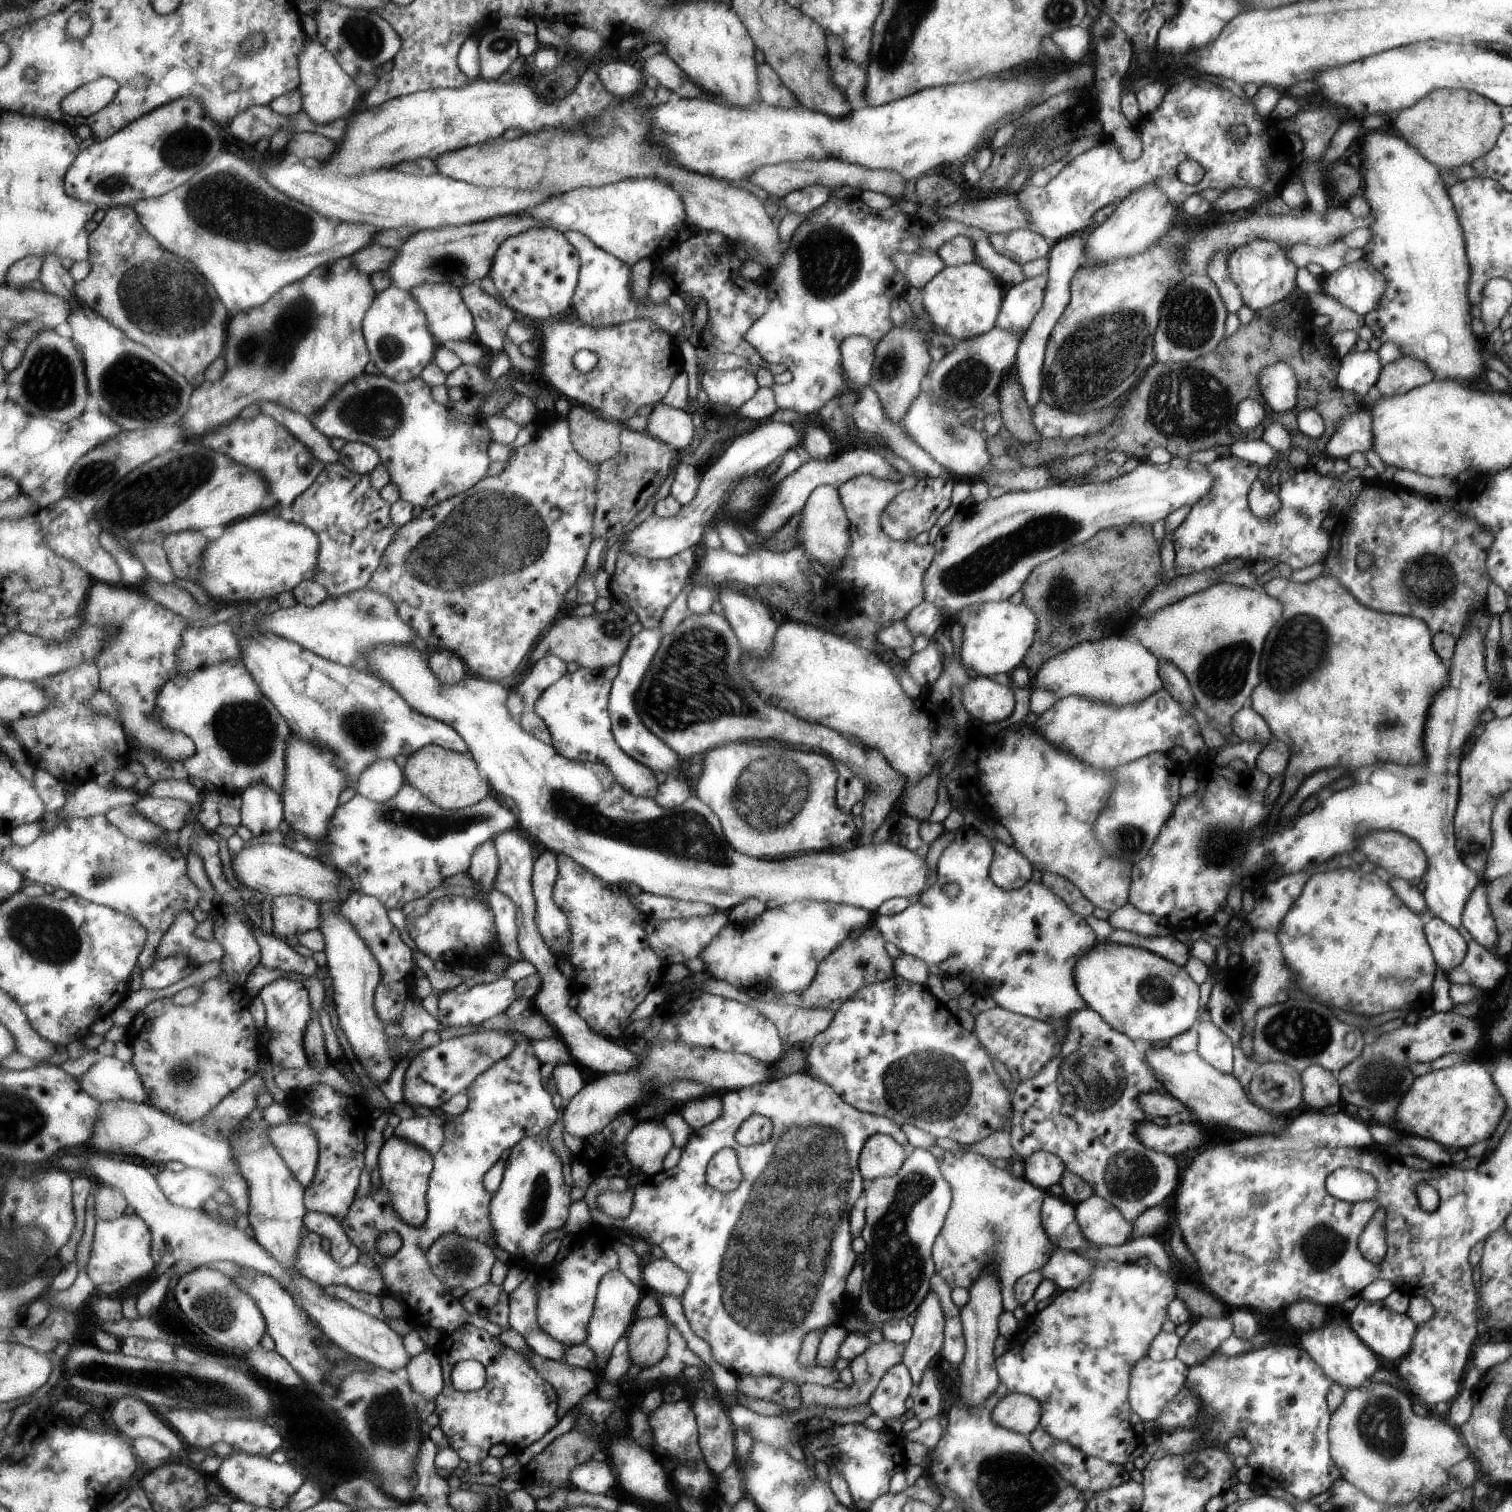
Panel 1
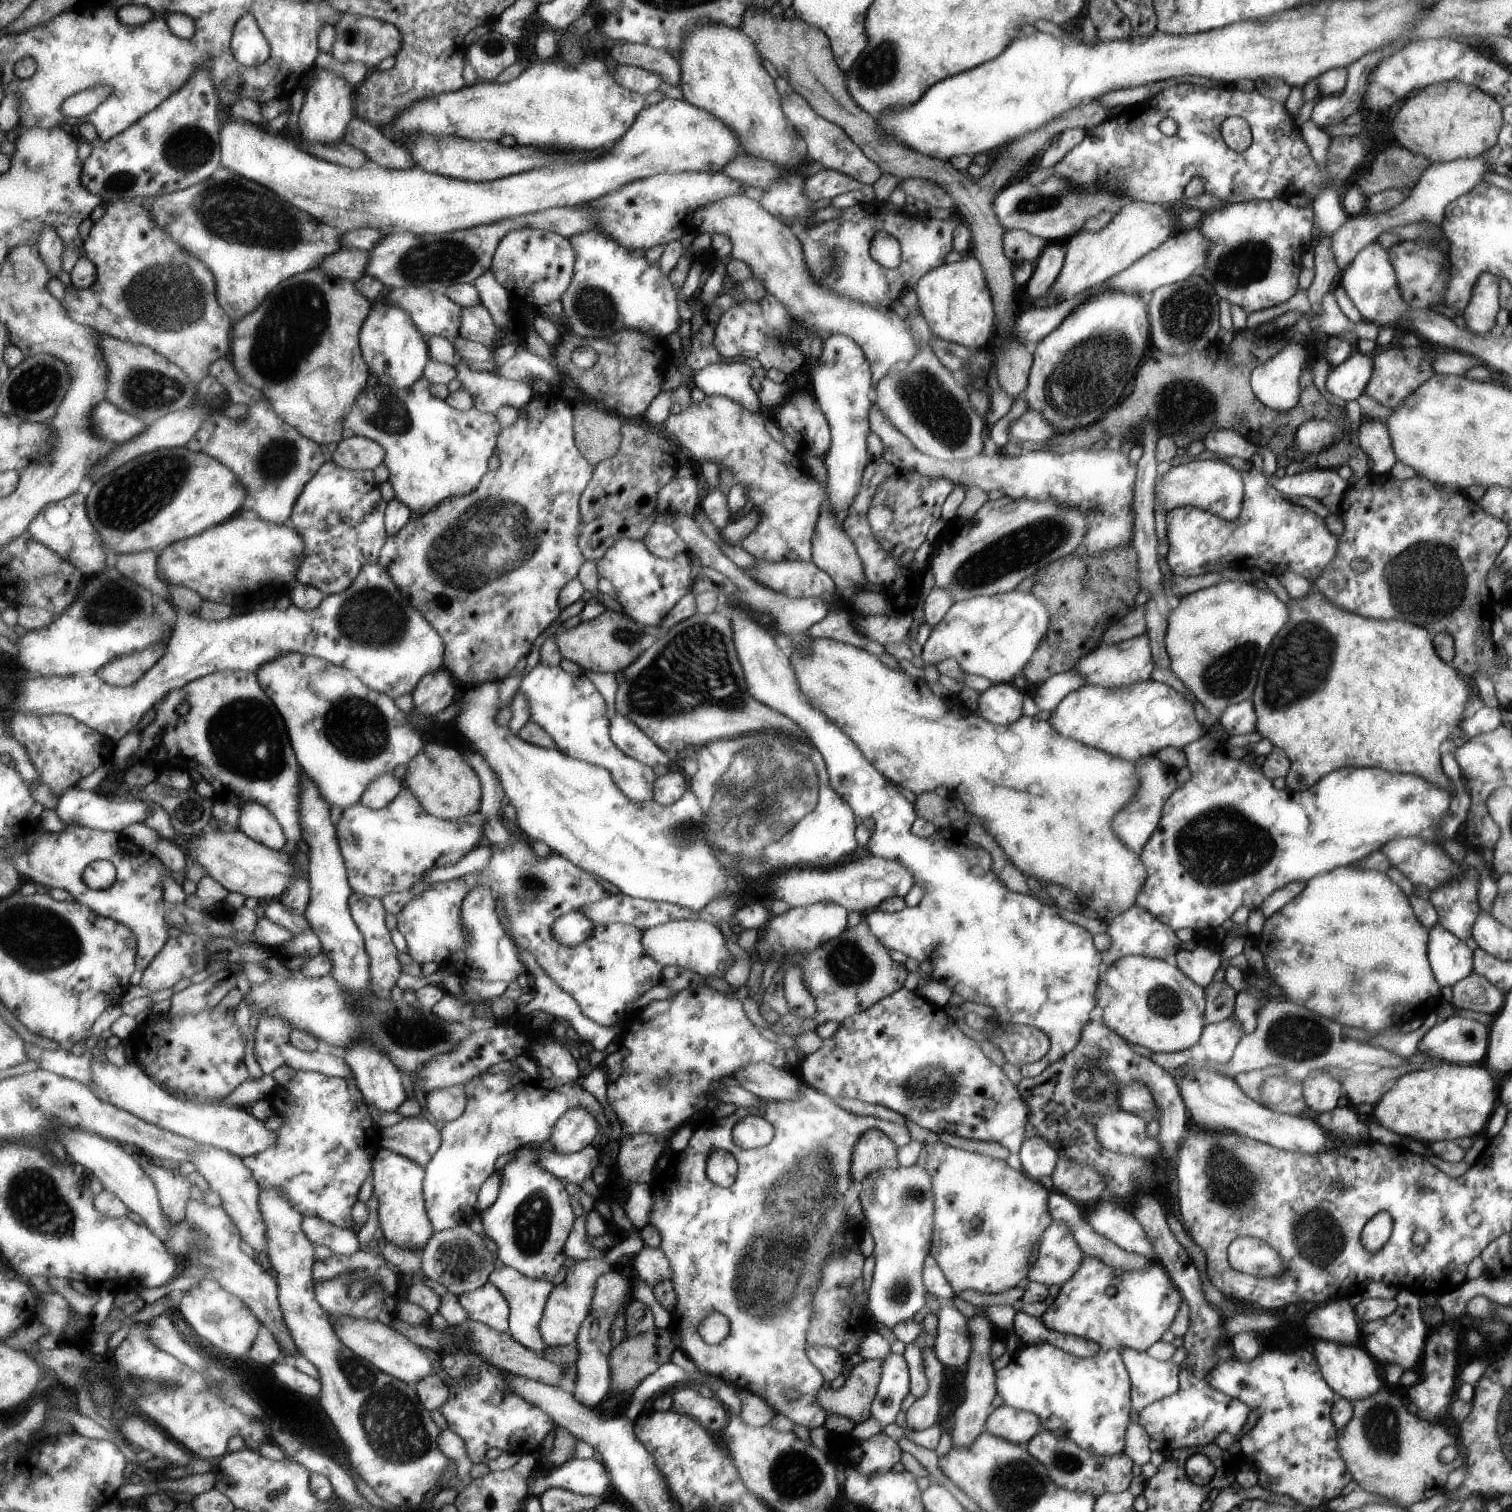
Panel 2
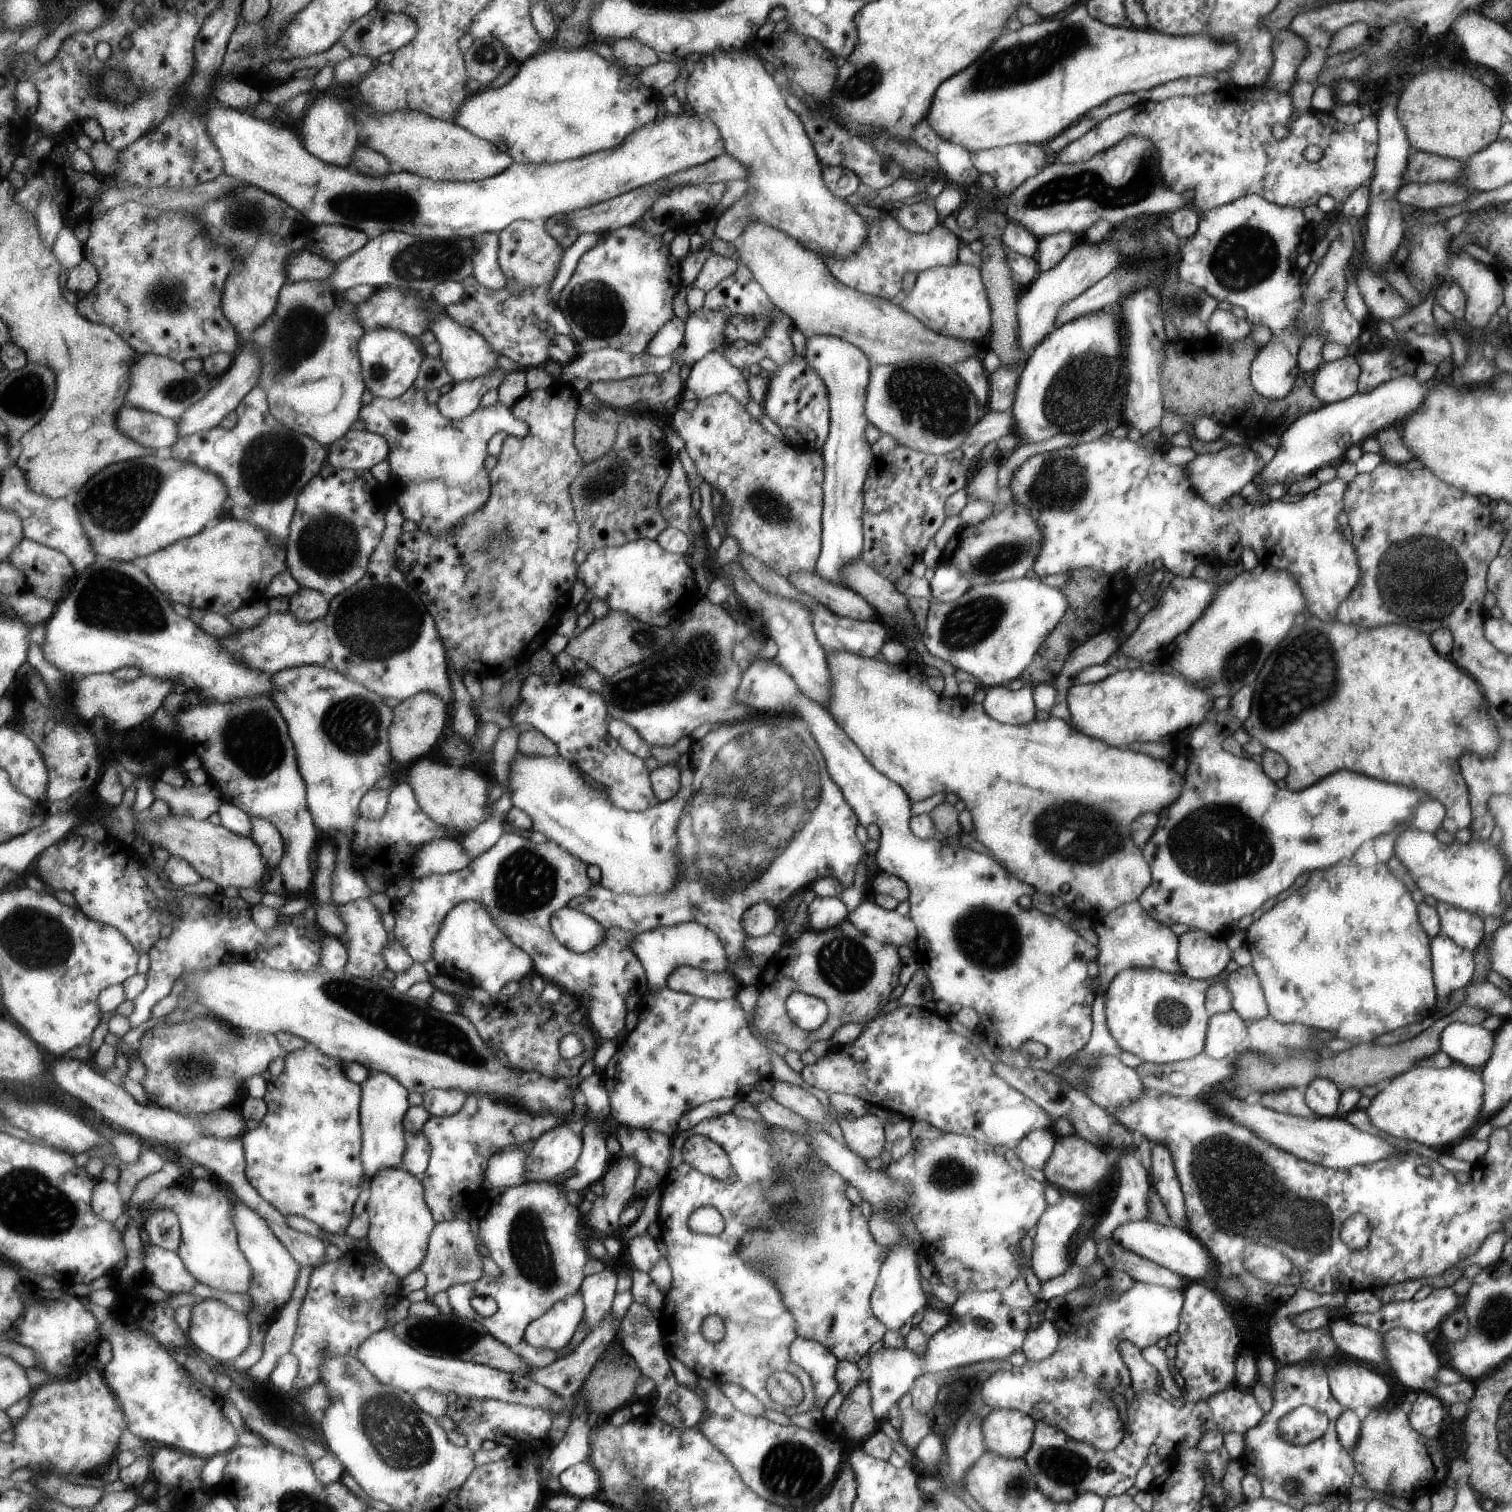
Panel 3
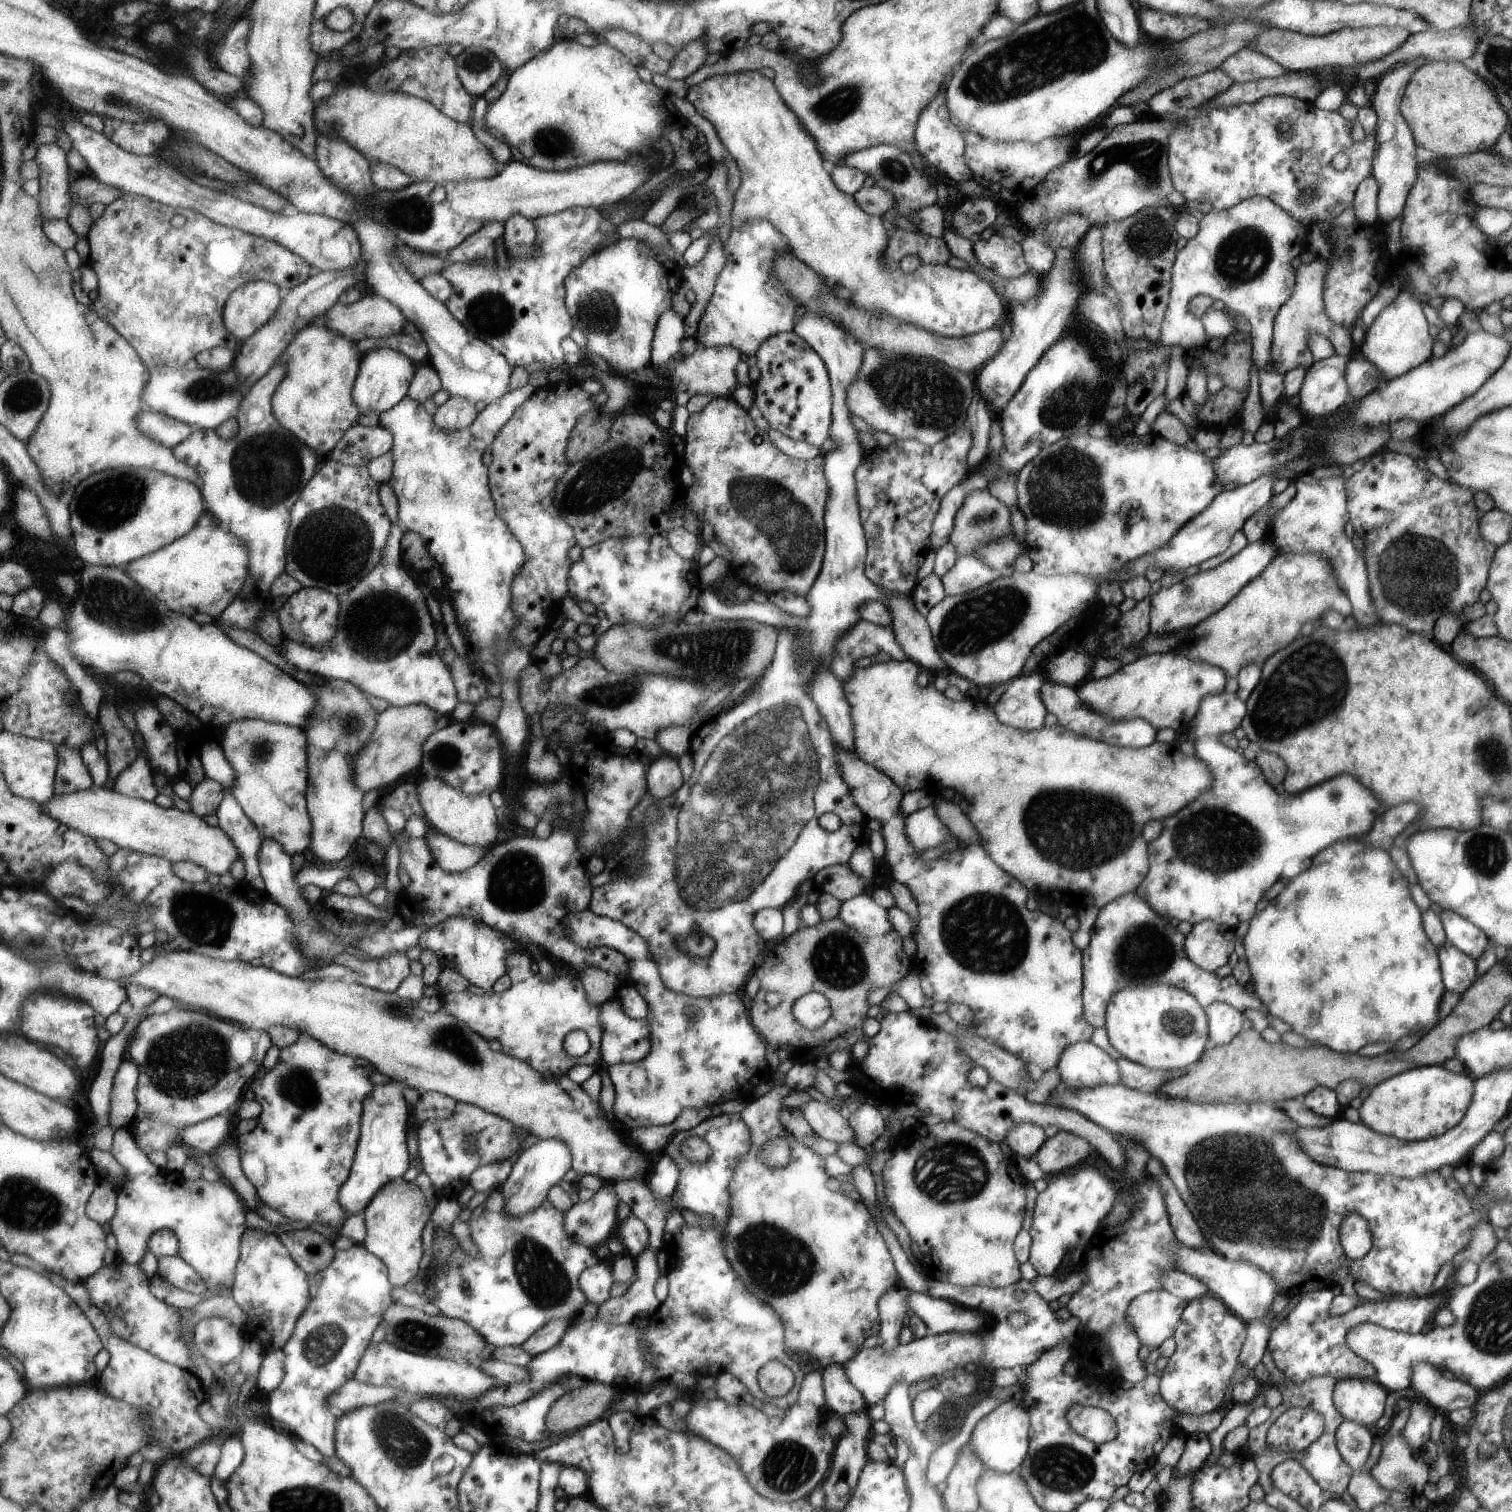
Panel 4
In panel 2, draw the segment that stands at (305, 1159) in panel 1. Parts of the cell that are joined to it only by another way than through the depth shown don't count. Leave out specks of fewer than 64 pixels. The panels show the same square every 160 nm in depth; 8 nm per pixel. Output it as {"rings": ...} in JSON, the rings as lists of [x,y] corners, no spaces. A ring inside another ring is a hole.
{"rings":[[[104,1054],[91,1061],[94,1093],[105,1102],[133,1113],[148,1123],[160,1126],[178,1135],[189,1137],[200,1144],[221,1147],[243,1158],[263,1152],[278,1141],[278,1132],[265,1128],[265,1122],[259,1120],[250,1110],[242,1107],[230,1107],[223,1103],[217,1105],[198,1105],[181,1100],[172,1095],[139,1068],[138,1063],[127,1062],[122,1067],[111,1064]]]}

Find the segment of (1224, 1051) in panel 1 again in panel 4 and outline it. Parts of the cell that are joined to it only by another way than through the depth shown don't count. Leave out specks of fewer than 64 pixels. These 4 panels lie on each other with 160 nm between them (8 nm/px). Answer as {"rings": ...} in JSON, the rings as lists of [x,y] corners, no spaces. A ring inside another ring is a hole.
{"rings":[[[1213,1001],[1210,1005],[1207,1005],[1205,1010],[1207,1022],[1210,1026],[1210,1037],[1207,1038],[1205,1050],[1213,1048],[1213,1046],[1226,1045],[1242,1029],[1242,1012],[1233,1008],[1233,1006]]]}

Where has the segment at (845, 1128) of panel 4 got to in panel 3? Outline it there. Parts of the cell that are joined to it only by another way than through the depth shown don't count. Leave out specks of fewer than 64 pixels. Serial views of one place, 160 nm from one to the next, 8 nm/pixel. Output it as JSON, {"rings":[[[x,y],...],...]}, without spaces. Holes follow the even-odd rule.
{"rings":[[[763,1077],[754,1084],[754,1090],[765,1092],[770,1099],[798,1114],[807,1122],[821,1123],[825,1127],[829,1124],[825,1119],[825,1110],[815,1096],[797,1085]]]}

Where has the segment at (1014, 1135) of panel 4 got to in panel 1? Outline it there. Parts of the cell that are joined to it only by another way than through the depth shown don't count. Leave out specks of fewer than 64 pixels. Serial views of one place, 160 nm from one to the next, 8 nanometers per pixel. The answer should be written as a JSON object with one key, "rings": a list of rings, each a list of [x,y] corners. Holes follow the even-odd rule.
{"rings":[[[1033,1151],[1026,1159],[1018,1161],[1019,1174],[1046,1193],[1049,1186],[1062,1180],[1064,1170],[1062,1159],[1045,1151]]]}

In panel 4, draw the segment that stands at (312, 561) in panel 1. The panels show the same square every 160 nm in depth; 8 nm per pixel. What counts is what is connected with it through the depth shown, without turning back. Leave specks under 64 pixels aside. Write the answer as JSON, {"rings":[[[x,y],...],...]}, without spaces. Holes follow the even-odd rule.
{"rings":[[[221,524],[197,525],[189,534],[172,542],[171,546],[142,556],[126,568],[139,586],[151,591],[176,613],[191,618],[197,613],[207,613],[219,619],[246,585],[250,573],[250,552],[233,531]]]}

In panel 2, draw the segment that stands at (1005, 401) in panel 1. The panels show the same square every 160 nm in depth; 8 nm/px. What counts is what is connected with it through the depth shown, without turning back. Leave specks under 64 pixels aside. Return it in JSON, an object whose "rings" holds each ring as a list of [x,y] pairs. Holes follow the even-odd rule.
{"rings":[[[747,7],[742,14],[740,29],[747,34],[758,49],[758,53],[774,66],[779,77],[786,78],[789,86],[802,96],[813,112],[827,122],[837,125],[853,141],[861,152],[880,168],[882,173],[889,173],[899,181],[903,179],[923,179],[940,186],[952,198],[953,209],[961,217],[970,230],[971,254],[982,263],[986,275],[987,286],[994,299],[994,309],[998,320],[996,338],[991,342],[994,358],[992,366],[996,371],[998,387],[1014,400],[1021,396],[1026,388],[1026,378],[1029,376],[1030,366],[1033,364],[1033,355],[1028,354],[1021,343],[1011,334],[1015,317],[1022,310],[1015,292],[1017,284],[1014,282],[1013,262],[1007,258],[1002,248],[1002,238],[1006,230],[1000,225],[992,206],[996,194],[1019,174],[1023,164],[1029,162],[1039,150],[1043,149],[1047,140],[1060,135],[1067,129],[1090,129],[1112,116],[1117,110],[1106,109],[1098,100],[1081,102],[1077,106],[1062,112],[1058,117],[1045,122],[1031,133],[1017,137],[995,152],[993,161],[987,166],[984,174],[978,179],[972,179],[965,172],[954,169],[949,161],[934,159],[925,156],[916,150],[910,149],[903,143],[885,133],[877,124],[875,116],[867,114],[857,106],[848,93],[846,74],[839,70],[835,62],[834,53],[830,46],[830,39],[816,26],[803,22],[800,18],[786,18],[783,13],[772,15],[769,10],[761,7]]]}

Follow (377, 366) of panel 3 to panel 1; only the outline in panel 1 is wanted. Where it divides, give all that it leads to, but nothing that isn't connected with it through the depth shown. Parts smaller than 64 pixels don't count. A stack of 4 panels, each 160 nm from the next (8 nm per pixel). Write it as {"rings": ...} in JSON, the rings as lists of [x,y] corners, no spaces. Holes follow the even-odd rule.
{"rings":[[[391,285],[378,292],[364,318],[363,332],[372,361],[390,379],[407,382],[417,378],[434,360],[439,345],[430,331],[430,320],[411,291]]]}

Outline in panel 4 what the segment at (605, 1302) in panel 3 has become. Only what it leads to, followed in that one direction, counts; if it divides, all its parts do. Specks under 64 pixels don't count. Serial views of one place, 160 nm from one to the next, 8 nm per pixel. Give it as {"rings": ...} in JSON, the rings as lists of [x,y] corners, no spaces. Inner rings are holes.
{"rings":[[[605,1261],[595,1263],[587,1268],[579,1278],[581,1288],[590,1302],[600,1306],[612,1297],[611,1288],[616,1280],[612,1269],[606,1266]]]}

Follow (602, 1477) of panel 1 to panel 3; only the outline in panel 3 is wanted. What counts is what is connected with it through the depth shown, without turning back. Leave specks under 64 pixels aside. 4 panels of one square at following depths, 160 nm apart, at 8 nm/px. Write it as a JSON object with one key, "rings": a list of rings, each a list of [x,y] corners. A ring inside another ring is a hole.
{"rings":[[[591,1462],[573,1465],[558,1476],[562,1491],[580,1499],[595,1497],[602,1490],[602,1474]]]}

